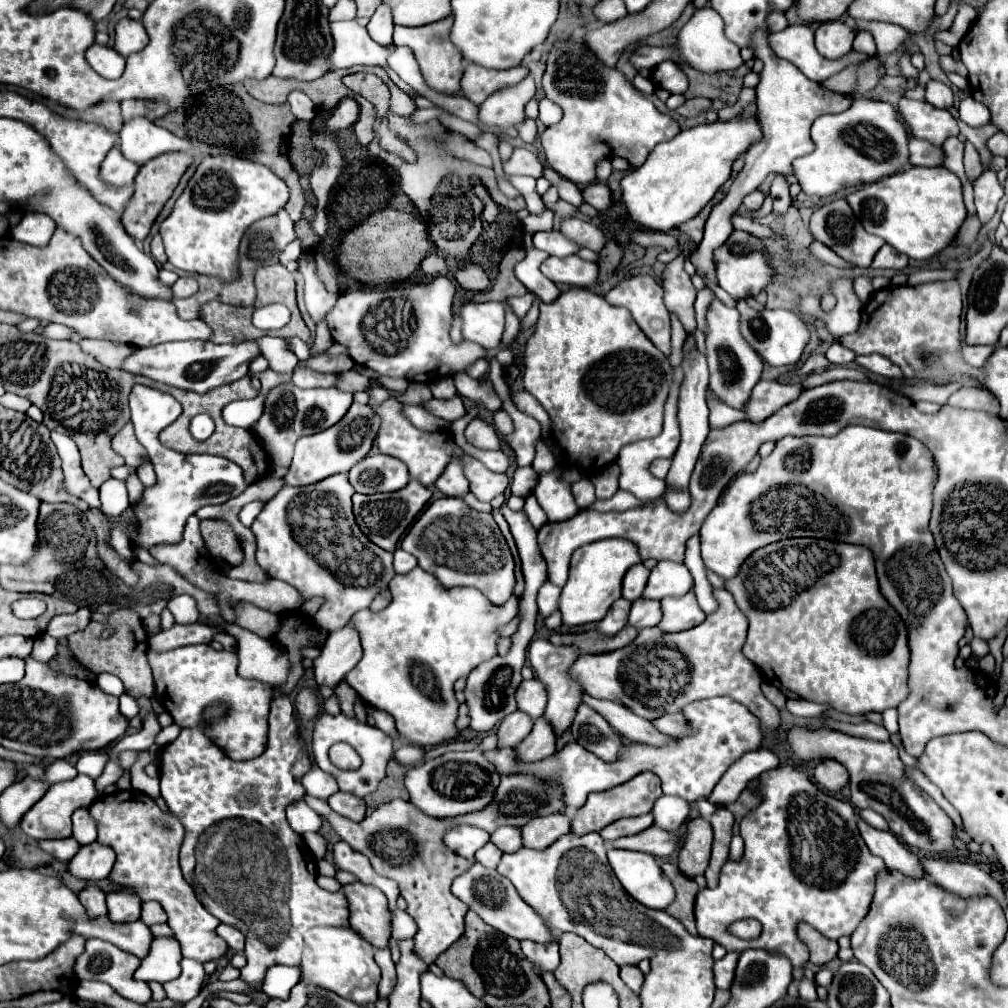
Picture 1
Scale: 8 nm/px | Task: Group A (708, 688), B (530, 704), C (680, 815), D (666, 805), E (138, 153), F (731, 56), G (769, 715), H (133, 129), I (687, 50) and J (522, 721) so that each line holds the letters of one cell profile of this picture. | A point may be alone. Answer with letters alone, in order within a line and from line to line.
A G
B
C D
E H
F I
J

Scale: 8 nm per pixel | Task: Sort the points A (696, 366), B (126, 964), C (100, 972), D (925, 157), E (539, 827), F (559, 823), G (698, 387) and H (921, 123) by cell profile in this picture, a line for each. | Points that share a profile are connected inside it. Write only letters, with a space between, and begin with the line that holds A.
A G
B C
D
E F
H

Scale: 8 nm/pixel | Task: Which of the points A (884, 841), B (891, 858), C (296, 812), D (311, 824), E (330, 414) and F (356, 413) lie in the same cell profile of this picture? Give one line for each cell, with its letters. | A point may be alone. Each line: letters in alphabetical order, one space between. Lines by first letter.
A B
C D
E
F

